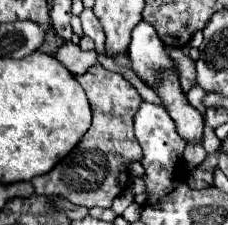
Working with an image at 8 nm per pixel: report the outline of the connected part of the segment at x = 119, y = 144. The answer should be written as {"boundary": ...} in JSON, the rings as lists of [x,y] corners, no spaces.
{"boundary":[[[94,63],[84,75],[76,75],[76,79],[92,105],[92,127],[66,159],[30,183],[36,195],[58,193],[74,205],[112,207],[112,201],[128,183],[128,163],[142,159],[142,149],[134,137],[134,115],[142,97],[122,75],[106,71],[100,63]]]}

